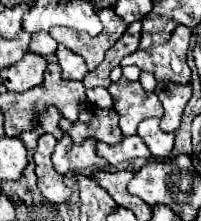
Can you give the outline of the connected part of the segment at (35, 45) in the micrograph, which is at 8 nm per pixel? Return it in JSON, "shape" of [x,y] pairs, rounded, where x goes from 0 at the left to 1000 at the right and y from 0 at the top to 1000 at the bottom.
{"shape":[[[174,145],[174,154],[164,154],[164,181],[154,181],[144,226],[234,262],[244,244],[264,244],[264,235],[284,226],[284,190],[274,190],[274,181],[254,181],[244,145]]]}

